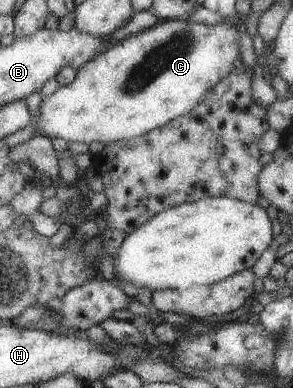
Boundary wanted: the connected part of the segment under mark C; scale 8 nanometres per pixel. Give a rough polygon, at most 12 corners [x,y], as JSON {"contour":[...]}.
{"contour":[[158,21],[30,121],[107,144],[188,113],[240,59],[235,25]]}

